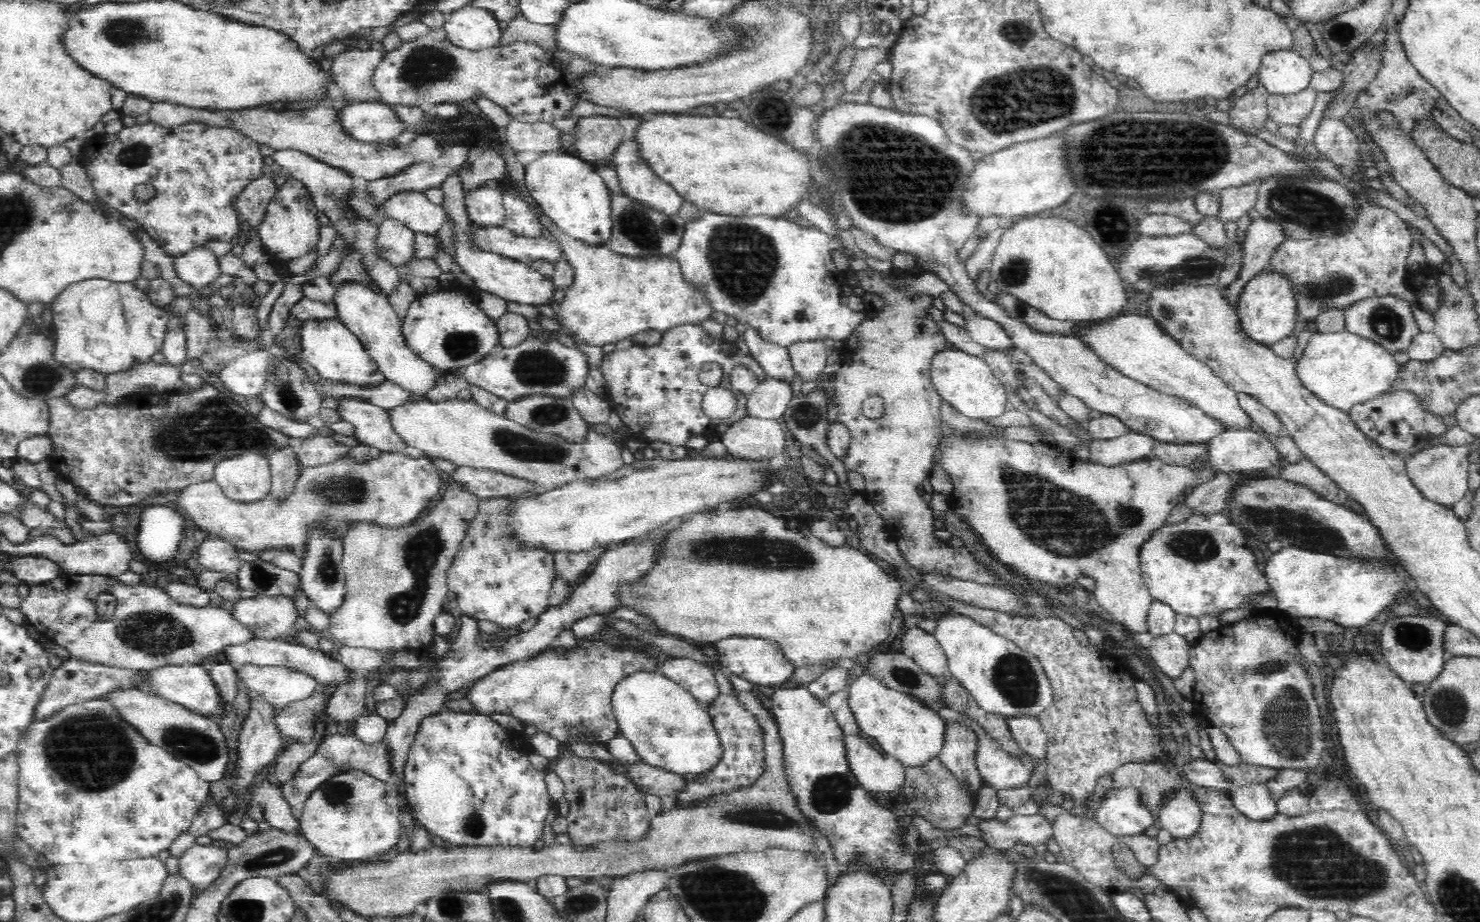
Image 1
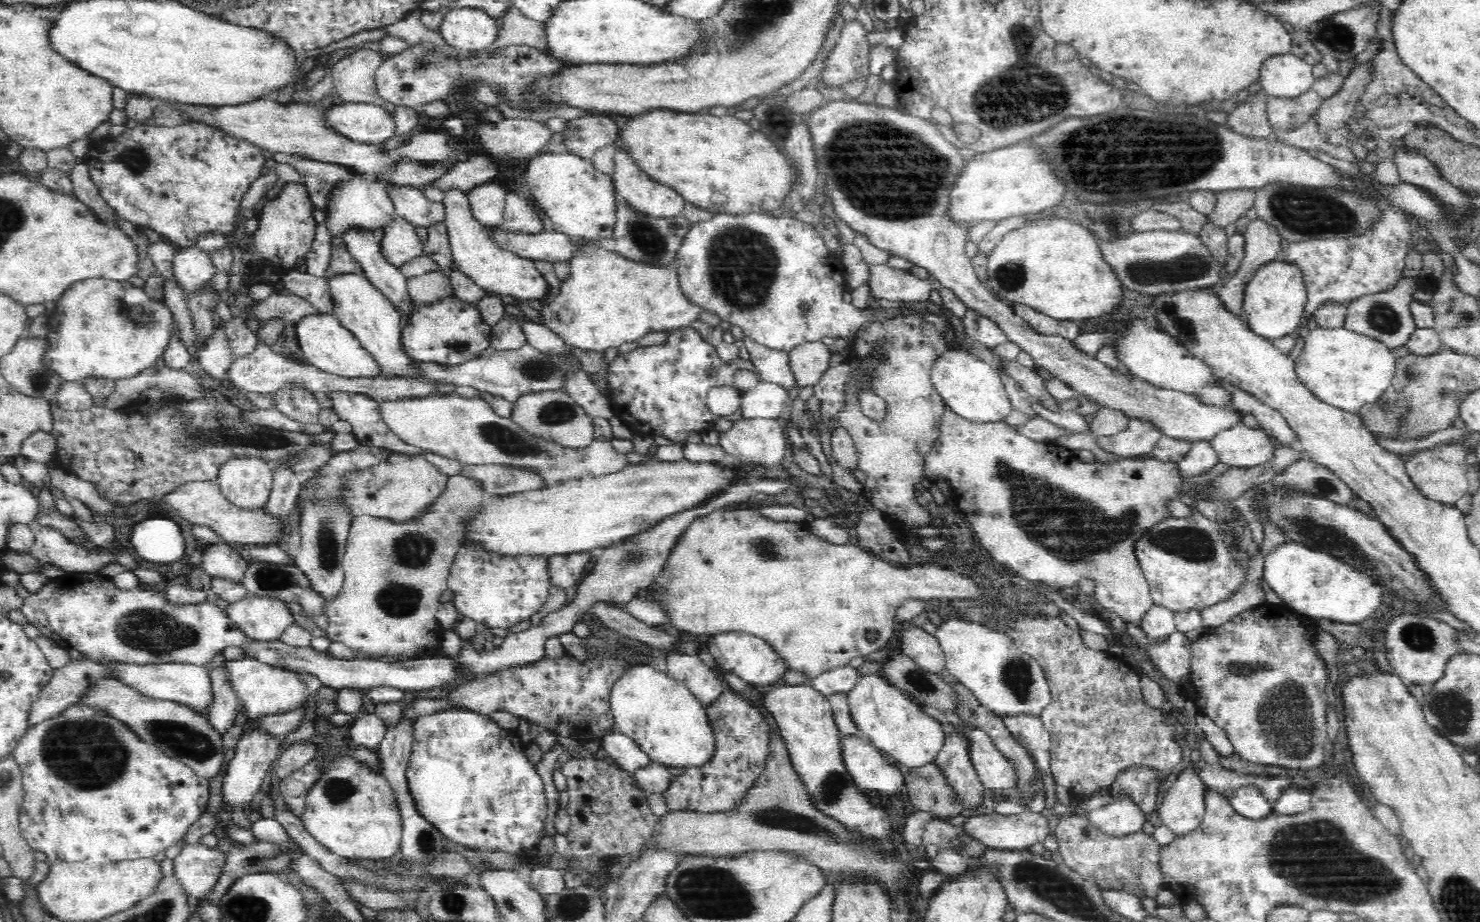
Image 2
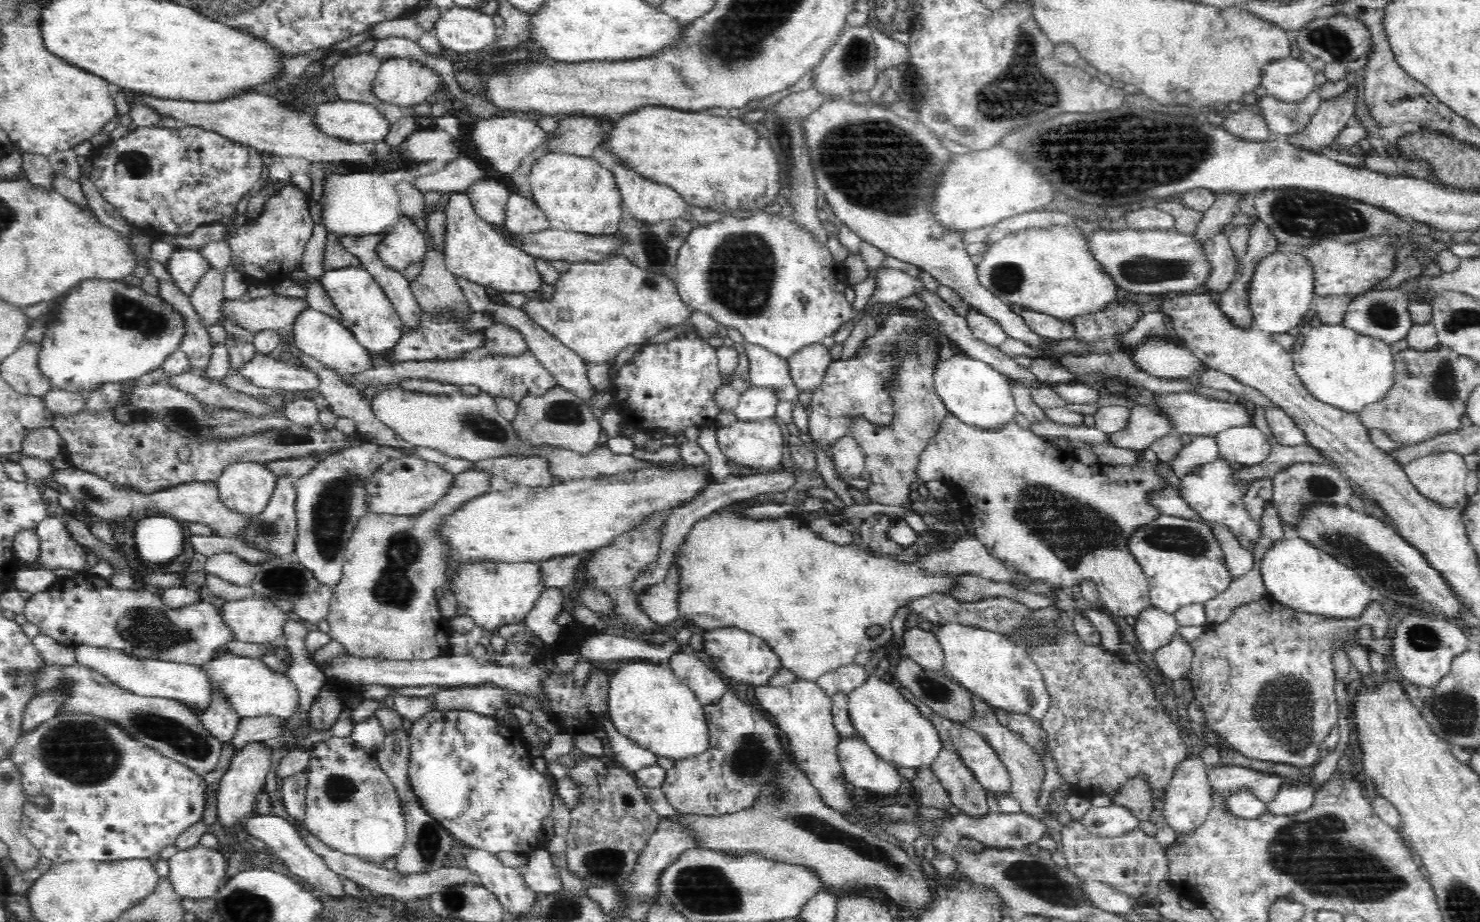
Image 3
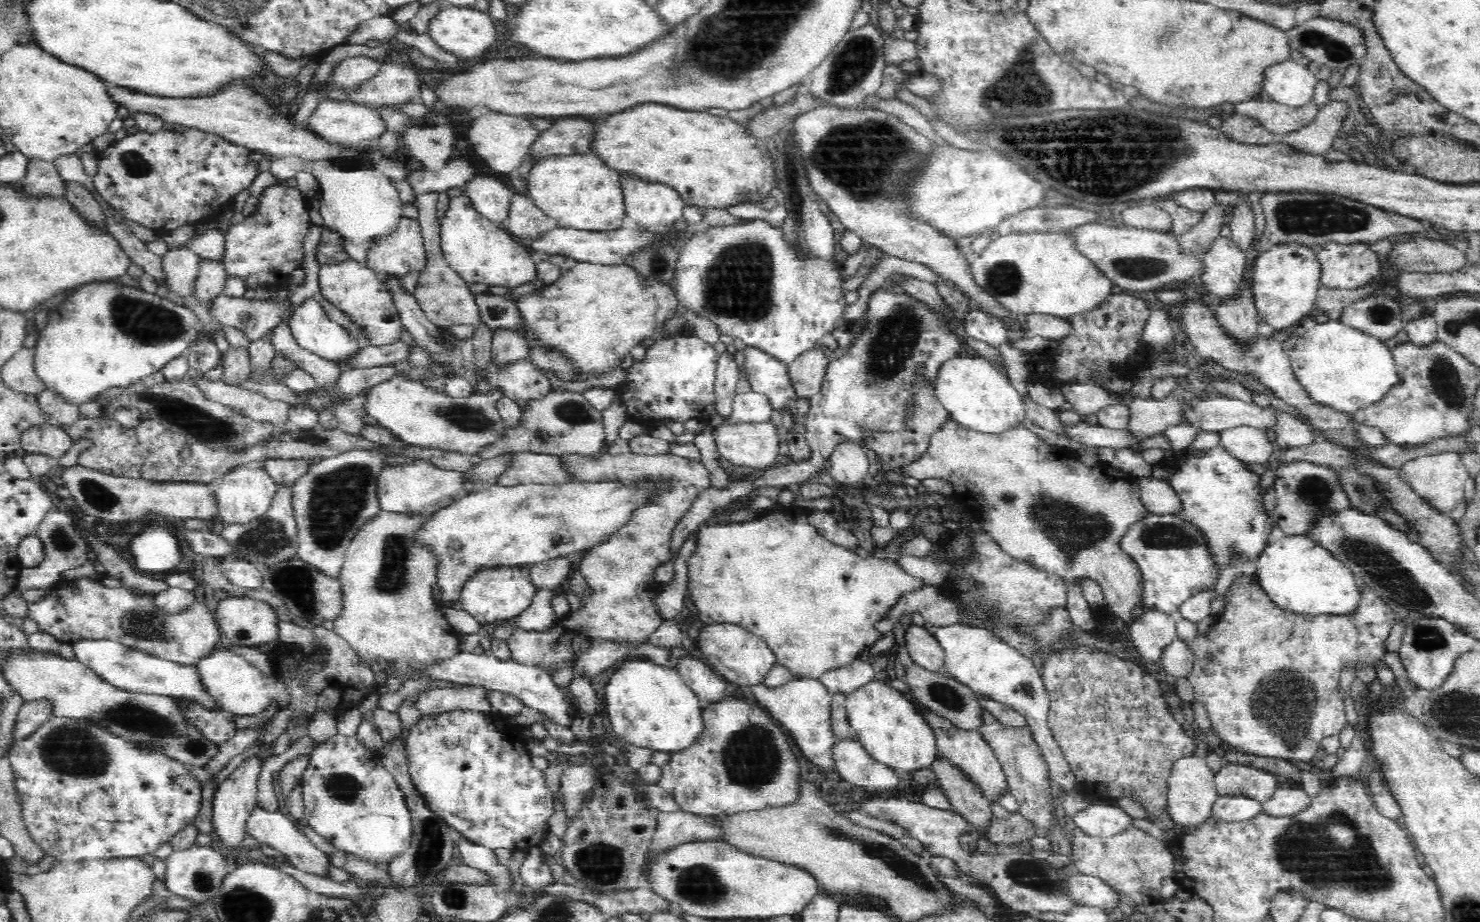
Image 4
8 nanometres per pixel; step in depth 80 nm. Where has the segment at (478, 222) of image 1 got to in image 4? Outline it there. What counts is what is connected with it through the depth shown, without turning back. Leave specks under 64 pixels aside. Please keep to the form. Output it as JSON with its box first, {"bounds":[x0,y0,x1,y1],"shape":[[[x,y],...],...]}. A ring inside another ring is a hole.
{"bounds":[464,176,512,225],"shape":[[[476,176],[464,188],[474,208],[484,219],[504,225],[512,190],[492,176]]]}

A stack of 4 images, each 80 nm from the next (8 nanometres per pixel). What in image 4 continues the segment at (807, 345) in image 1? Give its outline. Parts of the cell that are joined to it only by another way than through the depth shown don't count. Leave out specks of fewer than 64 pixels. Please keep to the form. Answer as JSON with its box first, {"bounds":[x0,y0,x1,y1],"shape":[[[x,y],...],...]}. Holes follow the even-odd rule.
{"bounds":[789,346,830,399],"shape":[[[818,346],[790,362],[789,376],[799,398],[810,399],[820,391],[830,362]]]}

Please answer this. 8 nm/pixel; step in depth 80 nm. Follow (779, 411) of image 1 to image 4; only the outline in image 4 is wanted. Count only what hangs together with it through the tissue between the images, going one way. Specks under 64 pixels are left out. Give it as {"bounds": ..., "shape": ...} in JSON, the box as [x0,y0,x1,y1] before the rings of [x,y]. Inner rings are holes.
{"bounds":[730,390,774,423],"shape":[[[750,390],[733,398],[733,414],[730,423],[758,423],[770,420],[774,406],[764,393]]]}

